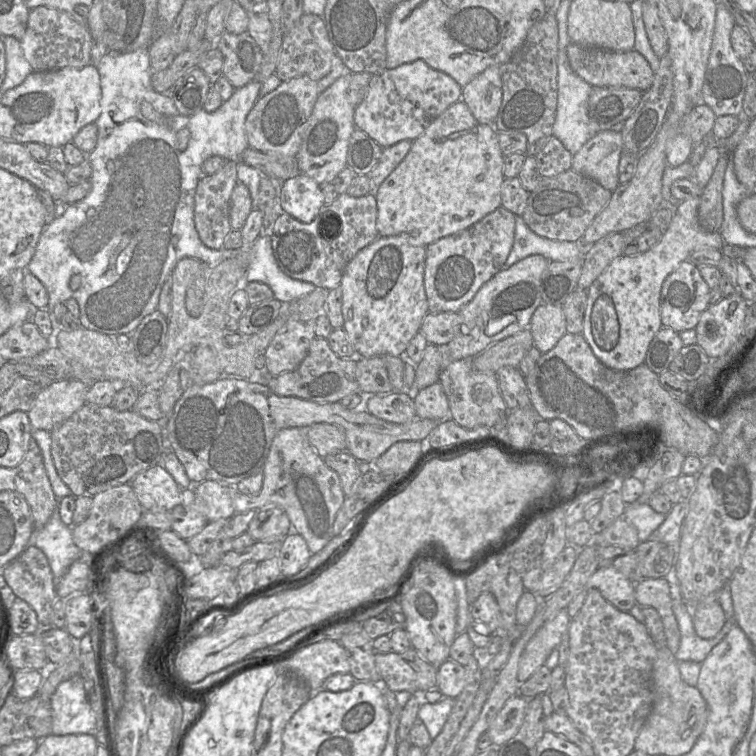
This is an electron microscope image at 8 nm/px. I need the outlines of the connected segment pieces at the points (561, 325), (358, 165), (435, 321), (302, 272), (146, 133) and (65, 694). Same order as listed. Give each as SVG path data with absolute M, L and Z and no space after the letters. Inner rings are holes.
M541 304L532 315L529 329L534 346L542 354L550 351L567 333L562 307Z
M355 128L349 139L347 167L356 175L368 175L377 165L383 148L364 131Z
M457 312L428 313L420 327L429 344L443 346L448 344L457 334L461 318Z
M347 193L338 195L333 203L324 205L310 223L302 223L281 213L271 235L277 265L292 279L311 283L316 288L337 288L349 262L378 238L376 220L377 204L374 193L359 198L351 197Z
M148 48L126 54L107 53L96 67L101 85L101 114L95 122L98 129L96 147L87 154L92 167L91 190L82 200L65 206L63 213L45 227L25 270L39 279L48 292L45 310L52 330L63 331L63 325L54 315L56 304L74 298L80 309L79 320L83 328L107 335L122 335L134 331L145 316L157 309L163 284L179 260L195 258L210 268L242 251L213 250L202 243L194 224L194 195L202 178L202 163L210 156L220 156L237 163L238 182L248 188L252 207L257 209L262 174L241 162L241 158L249 146L245 121L260 97L262 83L253 80L237 88L214 112L202 109L192 116L183 116L178 113L170 96L153 89ZM183 128L189 129L190 140L187 148L180 151L177 133Z
M80 675L62 682L50 698L54 735L90 734L96 737L96 720Z

